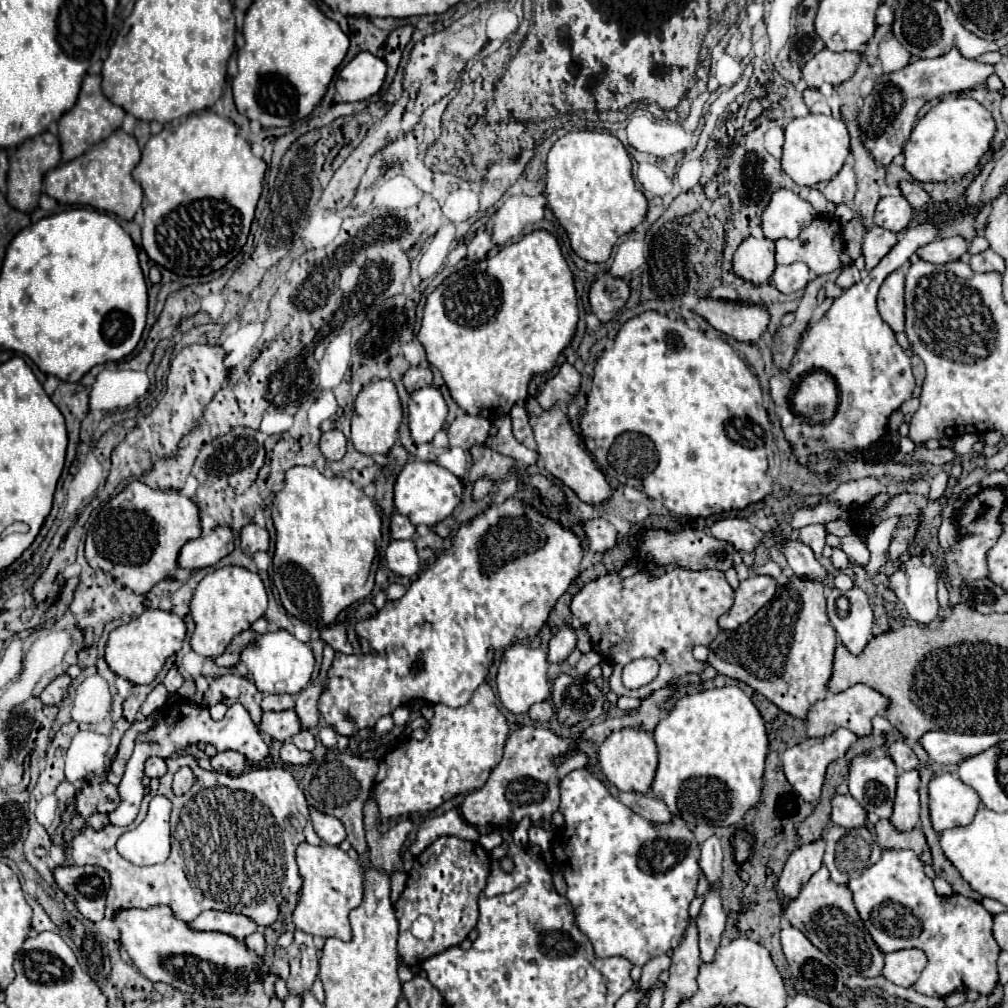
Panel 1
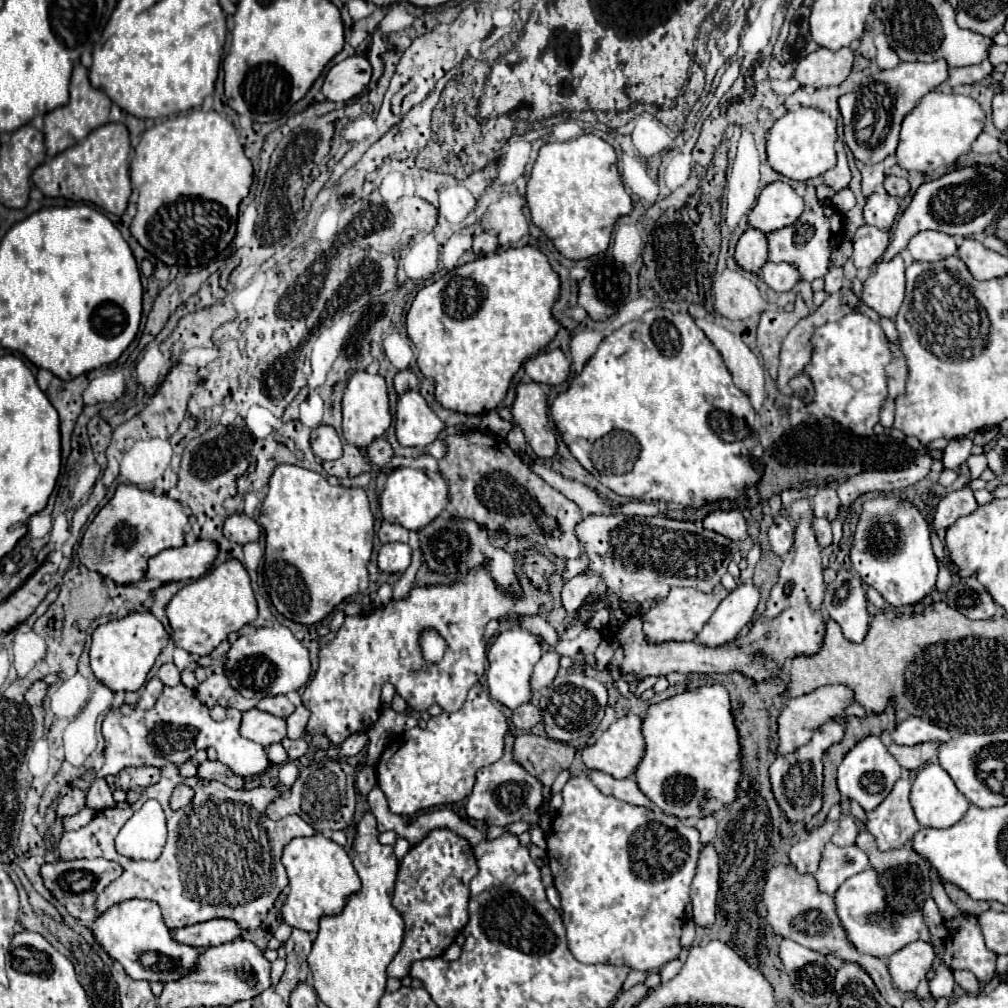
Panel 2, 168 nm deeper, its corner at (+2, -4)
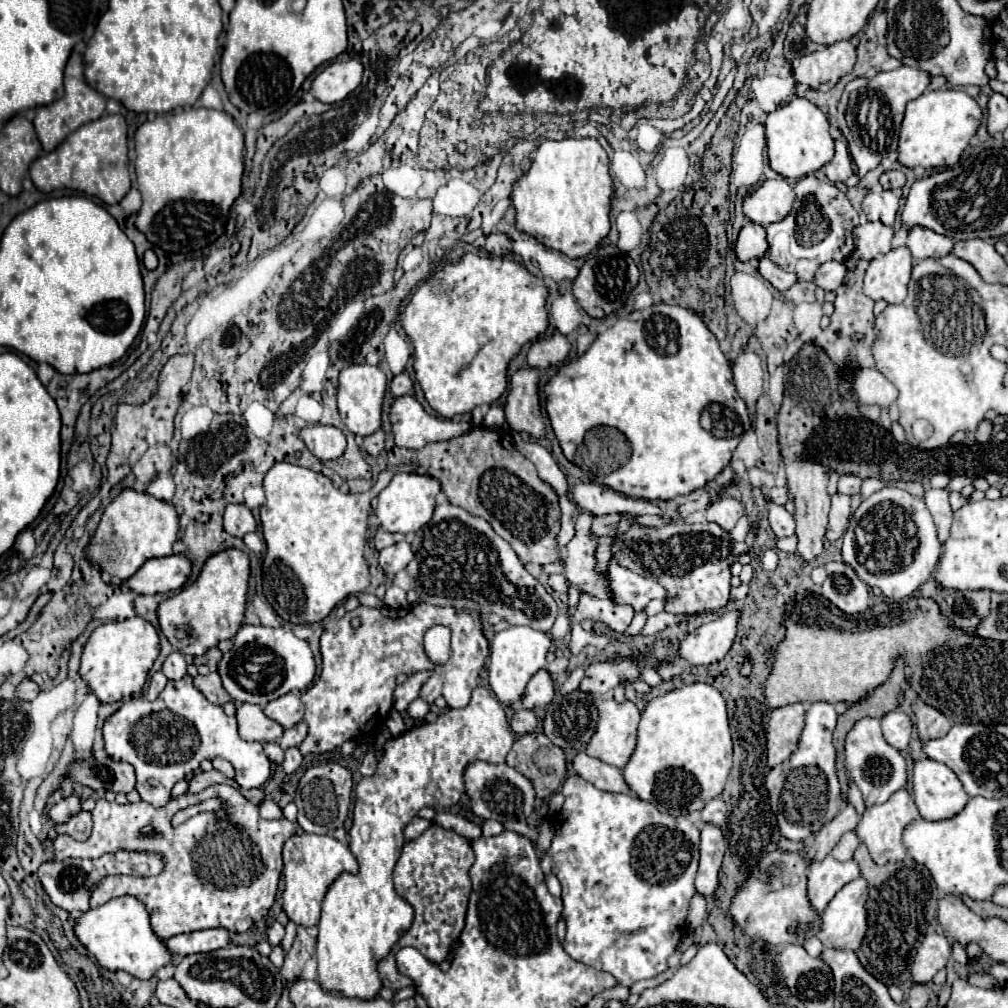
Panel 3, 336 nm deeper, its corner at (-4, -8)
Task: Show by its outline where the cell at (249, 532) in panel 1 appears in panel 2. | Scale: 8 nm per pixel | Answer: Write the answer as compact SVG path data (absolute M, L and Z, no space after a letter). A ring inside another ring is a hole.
M233 513L225 519L225 525L223 525L223 535L229 539L229 541L235 541L239 545L245 545L249 541L257 541L259 535L261 535L261 529L259 525L255 523L255 519L247 517L245 513Z

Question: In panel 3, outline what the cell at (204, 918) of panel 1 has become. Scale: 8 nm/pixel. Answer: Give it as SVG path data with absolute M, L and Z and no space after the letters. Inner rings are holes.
M203 929L193 933L183 933L167 939L167 949L173 955L191 955L191 953L209 953L231 943L231 933L227 929Z

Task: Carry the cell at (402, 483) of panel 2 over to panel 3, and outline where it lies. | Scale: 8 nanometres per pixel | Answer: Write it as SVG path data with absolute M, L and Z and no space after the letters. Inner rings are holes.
M397 473L391 483L379 493L375 515L381 527L389 533L417 533L423 525L427 525L433 517L435 499L441 493L441 483L431 475L419 473Z

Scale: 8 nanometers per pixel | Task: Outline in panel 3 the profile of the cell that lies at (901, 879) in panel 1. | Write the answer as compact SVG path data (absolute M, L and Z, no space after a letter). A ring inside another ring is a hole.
M863 877L847 883L833 897L833 901L823 911L823 925L821 925L821 931L817 933L817 937L823 941L825 947L851 949L851 951L857 951L861 947L865 933L867 933L867 927L869 927L867 925L867 909L865 909L867 899L869 899L869 883Z

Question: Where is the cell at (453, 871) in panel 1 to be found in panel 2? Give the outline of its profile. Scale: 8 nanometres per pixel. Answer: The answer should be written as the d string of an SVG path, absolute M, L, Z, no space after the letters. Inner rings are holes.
M433 829L423 841L407 851L401 859L393 893L393 907L405 919L405 937L401 949L387 967L389 977L403 979L413 961L439 957L455 941L469 921L469 881L475 875L477 863L469 841L449 829Z

